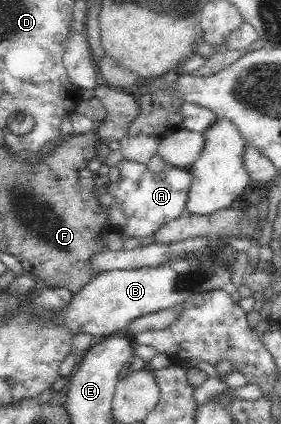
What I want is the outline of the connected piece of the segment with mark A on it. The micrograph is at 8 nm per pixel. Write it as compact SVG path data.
M122 159L113 168L113 171L113 182L106 190L114 199L113 205L121 209L127 219L125 225L113 228L117 229L122 241L125 241L126 238L135 238L135 240L147 238L164 223L179 217L186 211L192 183L192 176L187 169L167 166L161 173L154 174L147 170L146 165Z

